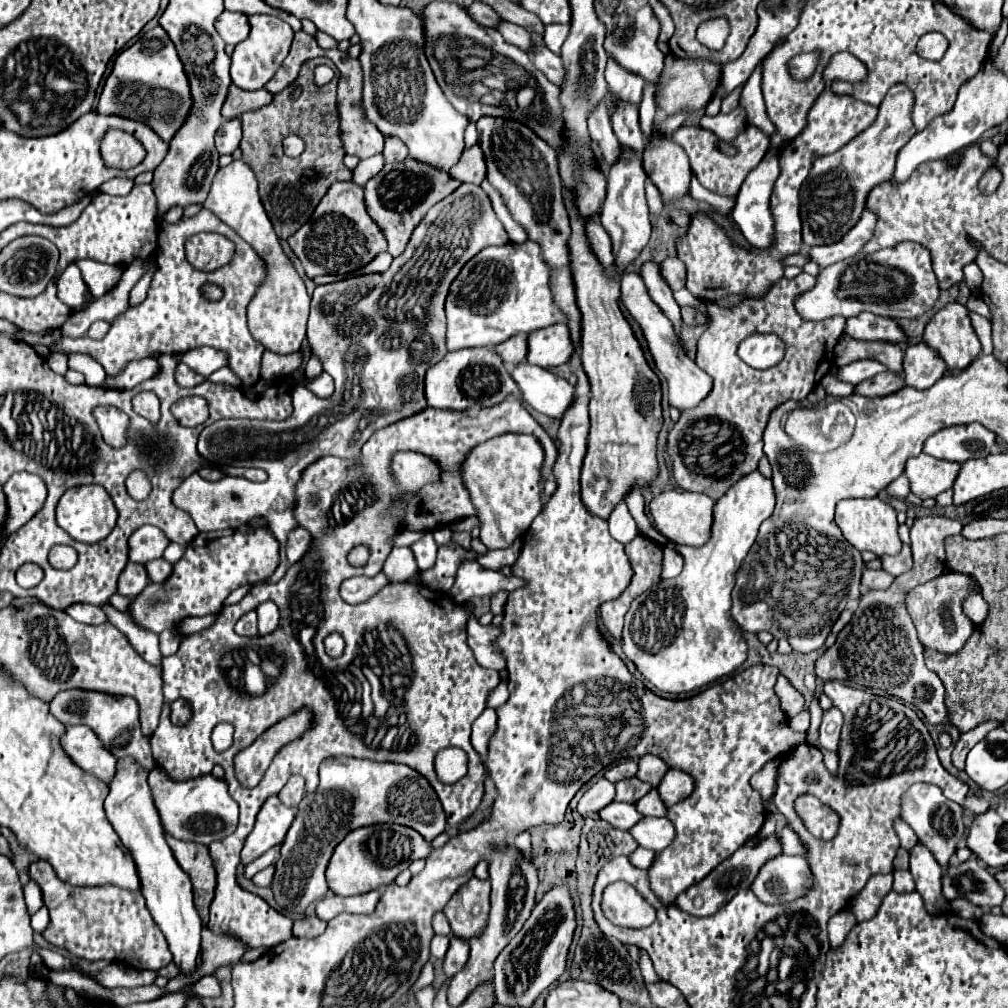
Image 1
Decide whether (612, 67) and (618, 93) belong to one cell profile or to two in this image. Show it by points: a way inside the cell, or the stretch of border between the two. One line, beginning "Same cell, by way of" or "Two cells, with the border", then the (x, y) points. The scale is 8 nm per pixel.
Same cell, by way of (617, 80)

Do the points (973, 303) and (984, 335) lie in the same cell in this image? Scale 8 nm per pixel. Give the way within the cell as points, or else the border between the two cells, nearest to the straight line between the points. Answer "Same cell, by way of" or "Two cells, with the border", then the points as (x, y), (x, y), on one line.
Two cells, with the border (970, 313), (977, 313), (979, 315), (982, 315), (983, 317), (986, 317), (988, 321), (992, 322)

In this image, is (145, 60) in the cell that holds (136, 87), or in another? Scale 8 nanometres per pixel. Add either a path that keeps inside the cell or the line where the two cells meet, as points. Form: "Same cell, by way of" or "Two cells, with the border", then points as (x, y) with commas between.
Same cell, by way of (149, 79)

